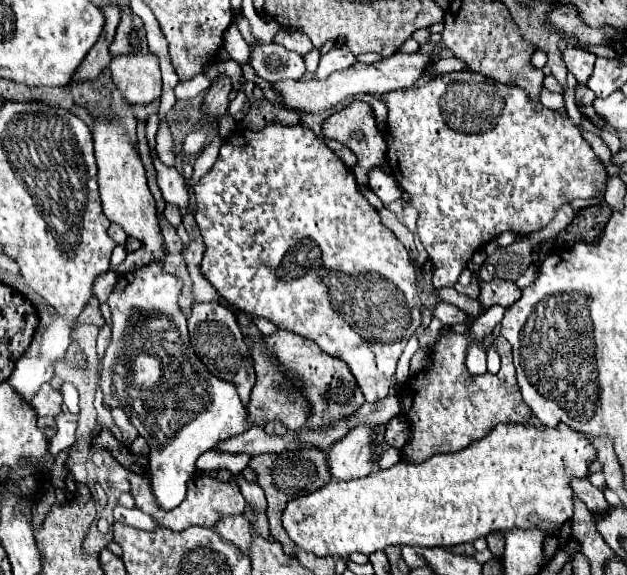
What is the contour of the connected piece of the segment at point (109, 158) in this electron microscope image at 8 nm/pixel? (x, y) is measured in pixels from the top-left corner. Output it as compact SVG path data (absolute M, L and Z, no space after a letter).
M95 119L95 129L93 129L93 141L95 141L95 157L97 157L97 167L99 167L99 193L103 201L103 213L109 217L113 223L121 225L121 229L127 233L127 237L135 237L141 247L139 251L131 253L125 257L125 261L117 267L119 275L137 271L141 267L147 267L149 263L159 263L165 259L165 241L157 223L157 207L155 199L147 187L147 177L141 159L133 151L123 127L117 121L105 123L101 119Z

